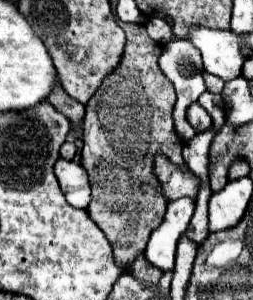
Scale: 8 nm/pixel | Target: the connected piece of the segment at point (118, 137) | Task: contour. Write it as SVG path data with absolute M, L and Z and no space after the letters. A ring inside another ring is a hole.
M120 19L118 23L128 41L118 69L102 81L98 93L86 105L82 165L92 185L92 201L86 211L110 241L118 267L126 269L146 249L150 233L162 223L166 213L166 199L152 173L154 155L160 151L180 167L184 159L182 139L172 123L174 85L158 67L162 45L150 39L144 25L122 23Z

